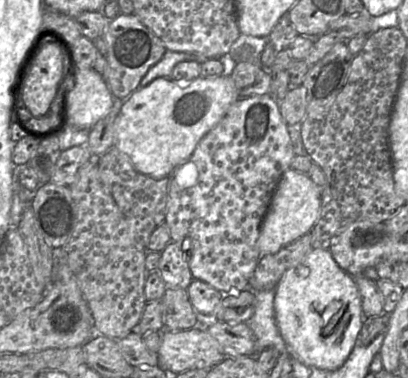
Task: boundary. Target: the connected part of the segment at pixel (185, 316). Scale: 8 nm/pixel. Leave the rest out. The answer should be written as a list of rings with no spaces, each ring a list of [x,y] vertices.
[[[167,288],[161,300],[165,329],[181,331],[196,327],[197,312],[190,302],[187,289]]]

